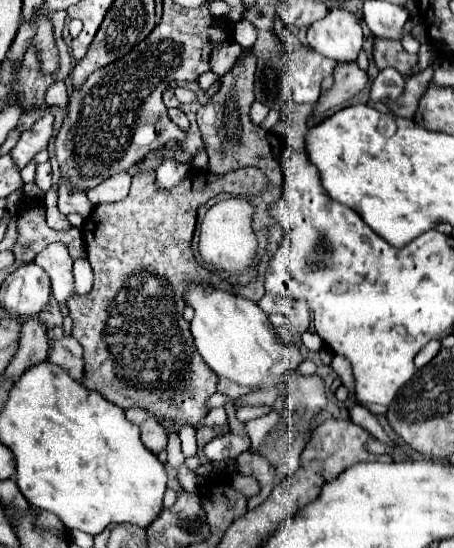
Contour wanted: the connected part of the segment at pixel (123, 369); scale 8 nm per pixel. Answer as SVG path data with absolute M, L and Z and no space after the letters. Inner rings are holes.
M189 168L187 176L171 190L159 190L155 186L153 170L139 170L133 176L131 190L125 200L103 202L93 208L83 224L83 240L91 268L95 272L95 284L89 294L75 294L67 300L69 316L73 318L73 338L85 350L85 386L101 392L109 402L121 408L145 408L163 418L163 426L181 428L183 424L199 424L207 416L205 402L215 392L217 374L205 366L203 358L193 346L189 334L189 322L183 320L185 310L185 284L207 280L207 268L201 266L193 252L191 240L195 232L197 208L209 198L233 190L233 196L257 196L267 188L267 176L259 168L239 168L229 174L211 174L209 170Z

